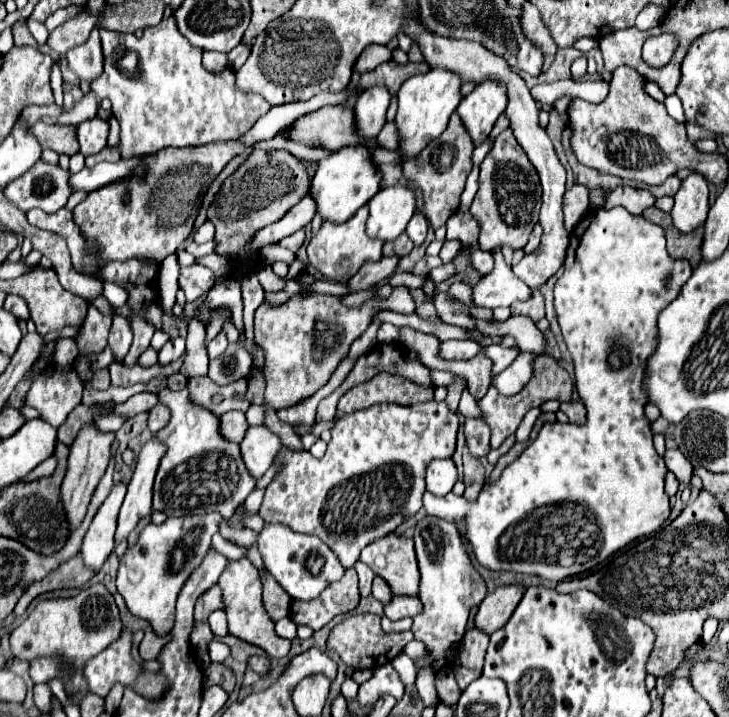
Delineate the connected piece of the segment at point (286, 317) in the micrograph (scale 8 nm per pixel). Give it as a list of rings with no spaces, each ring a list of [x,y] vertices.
[[[393,288],[387,298],[371,298],[361,306],[345,306],[339,298],[327,294],[311,294],[307,298],[295,296],[279,308],[261,304],[255,312],[255,344],[265,354],[265,402],[275,406],[275,410],[281,410],[313,396],[329,382],[335,368],[347,358],[351,344],[367,330],[373,316],[381,310],[413,314],[415,300],[409,288]]]

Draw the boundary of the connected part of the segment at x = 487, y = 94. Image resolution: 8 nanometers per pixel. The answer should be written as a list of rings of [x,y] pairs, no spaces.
[[[489,80],[477,84],[477,88],[461,100],[457,114],[461,116],[473,142],[479,146],[491,134],[493,124],[505,112],[505,108],[507,108],[507,88],[503,84]]]

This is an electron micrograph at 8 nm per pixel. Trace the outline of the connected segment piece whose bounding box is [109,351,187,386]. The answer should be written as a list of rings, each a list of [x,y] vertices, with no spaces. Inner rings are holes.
[[[186,351],[176,361],[171,362],[169,366],[151,366],[147,370],[143,370],[141,366],[131,366],[127,368],[125,364],[119,364],[119,362],[113,362],[109,366],[109,374],[111,374],[111,384],[113,386],[131,386],[135,382],[149,382],[151,378],[155,376],[171,376],[171,374],[178,373],[183,361],[186,357]]]

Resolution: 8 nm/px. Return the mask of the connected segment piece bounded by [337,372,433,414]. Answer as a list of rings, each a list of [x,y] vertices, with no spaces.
[[[379,372],[379,376],[371,378],[369,382],[363,382],[359,386],[351,388],[339,400],[337,408],[343,414],[351,414],[351,412],[359,412],[363,408],[371,408],[371,404],[393,402],[393,404],[401,404],[401,406],[411,406],[411,404],[429,402],[429,400],[433,400],[433,388],[419,386],[399,374]]]

